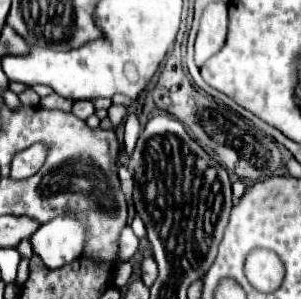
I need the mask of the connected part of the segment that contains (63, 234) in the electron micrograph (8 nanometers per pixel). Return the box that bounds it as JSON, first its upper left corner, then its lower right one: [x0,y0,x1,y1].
[30,218,86,270]

